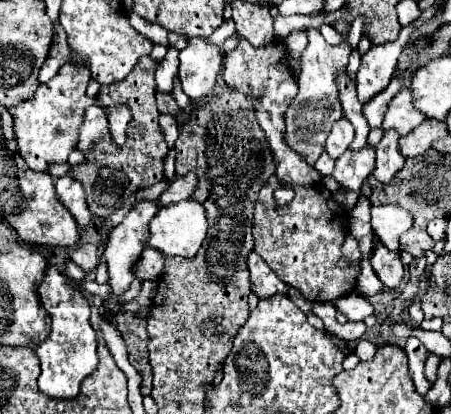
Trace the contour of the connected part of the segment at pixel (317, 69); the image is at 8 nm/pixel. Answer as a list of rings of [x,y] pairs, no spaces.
[[[307,29],[309,43],[299,57],[301,71],[297,75],[299,91],[295,99],[289,105],[289,111],[285,113],[285,145],[299,153],[311,167],[319,159],[319,155],[325,149],[325,137],[331,125],[343,117],[343,109],[339,103],[339,91],[337,91],[337,75],[345,71],[349,63],[351,47],[347,41],[333,47],[329,45],[317,29]]]

